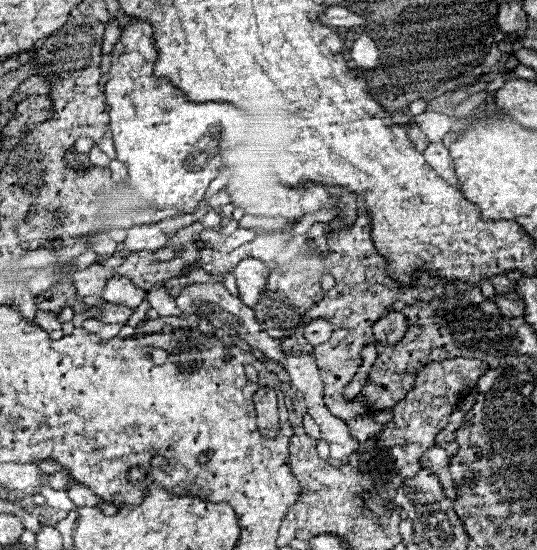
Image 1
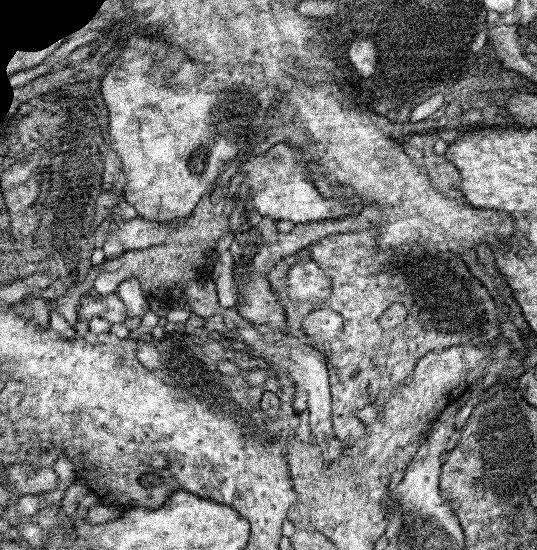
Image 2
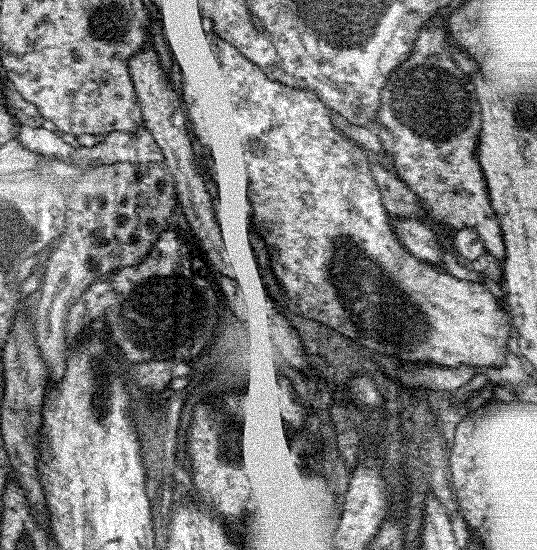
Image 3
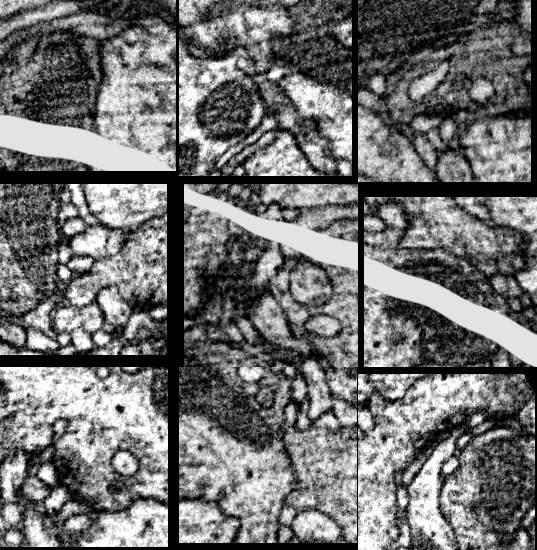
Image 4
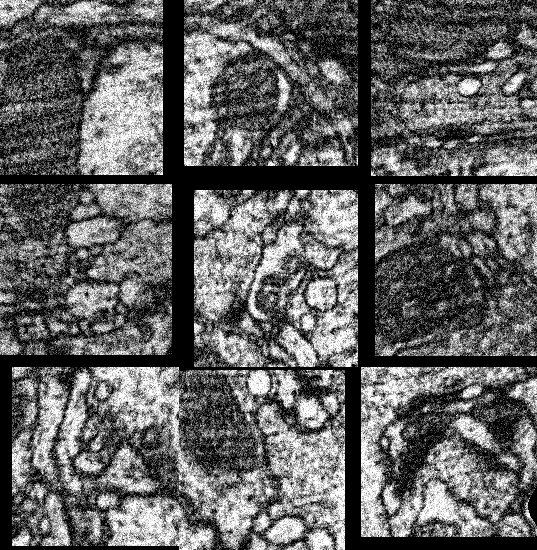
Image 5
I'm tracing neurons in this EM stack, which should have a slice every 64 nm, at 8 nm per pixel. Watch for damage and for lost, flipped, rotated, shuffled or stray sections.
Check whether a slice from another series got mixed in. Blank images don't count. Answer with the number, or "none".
3

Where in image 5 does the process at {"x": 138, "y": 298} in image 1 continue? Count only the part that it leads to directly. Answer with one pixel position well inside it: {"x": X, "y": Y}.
{"x": 137, "y": 295}

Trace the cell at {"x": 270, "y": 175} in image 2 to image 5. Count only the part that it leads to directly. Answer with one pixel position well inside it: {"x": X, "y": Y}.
{"x": 336, "y": 215}

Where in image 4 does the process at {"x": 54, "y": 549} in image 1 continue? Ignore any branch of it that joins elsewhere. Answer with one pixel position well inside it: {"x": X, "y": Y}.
{"x": 15, "y": 539}

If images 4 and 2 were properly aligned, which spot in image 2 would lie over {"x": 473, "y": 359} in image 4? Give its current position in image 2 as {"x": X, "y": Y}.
{"x": 462, "y": 323}

